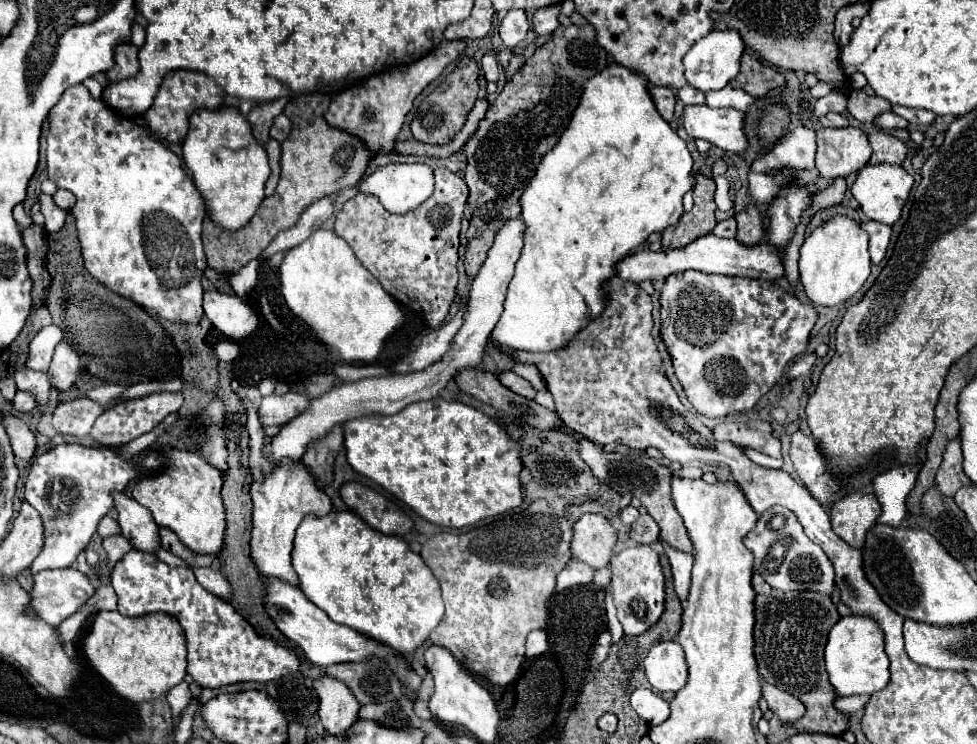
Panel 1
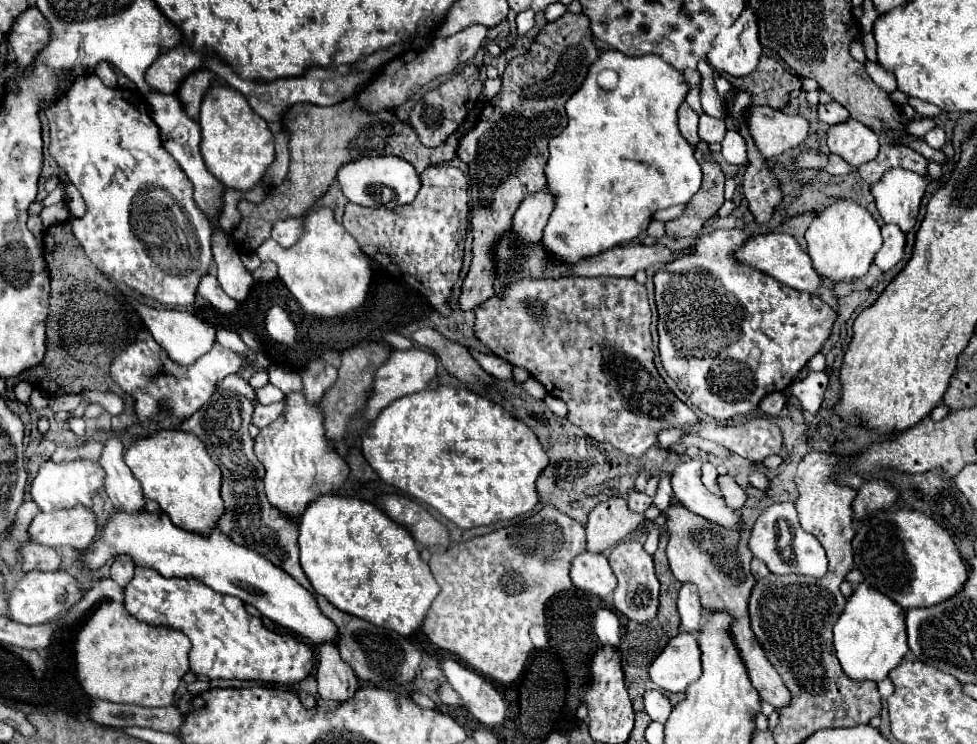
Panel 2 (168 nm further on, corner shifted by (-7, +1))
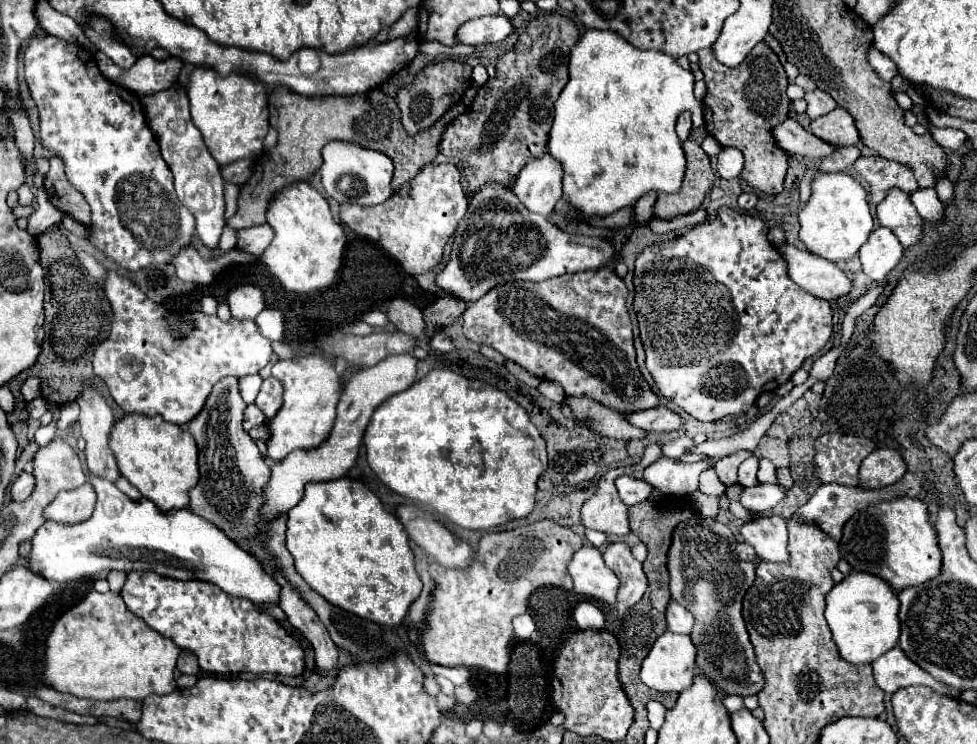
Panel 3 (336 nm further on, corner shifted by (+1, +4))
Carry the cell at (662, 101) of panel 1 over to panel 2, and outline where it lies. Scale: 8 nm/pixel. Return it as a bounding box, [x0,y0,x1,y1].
[678,101,700,145]

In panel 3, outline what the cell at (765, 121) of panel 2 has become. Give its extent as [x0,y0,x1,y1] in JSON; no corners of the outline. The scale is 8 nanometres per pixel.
[774,118,836,158]

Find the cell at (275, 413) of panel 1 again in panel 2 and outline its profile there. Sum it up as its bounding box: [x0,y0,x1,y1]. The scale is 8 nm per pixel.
[252,401,286,427]

